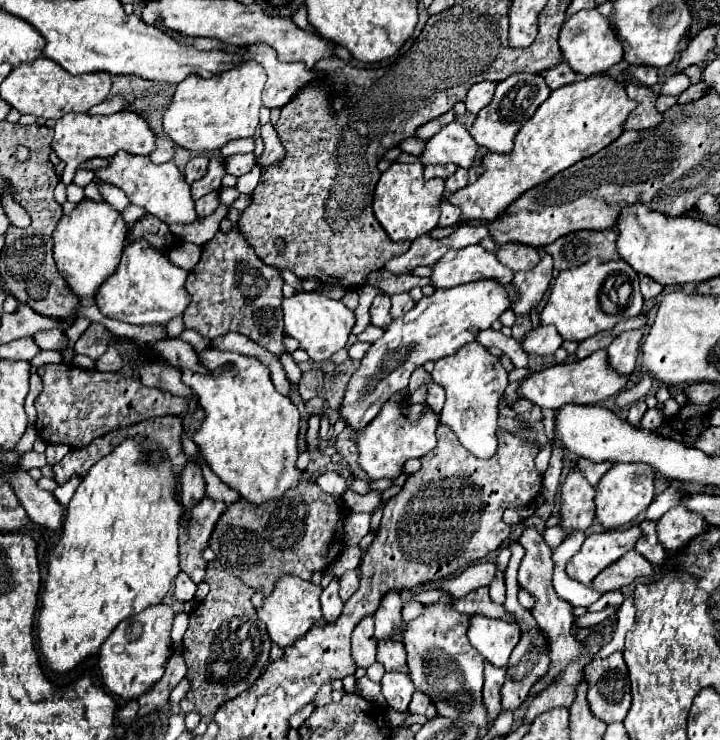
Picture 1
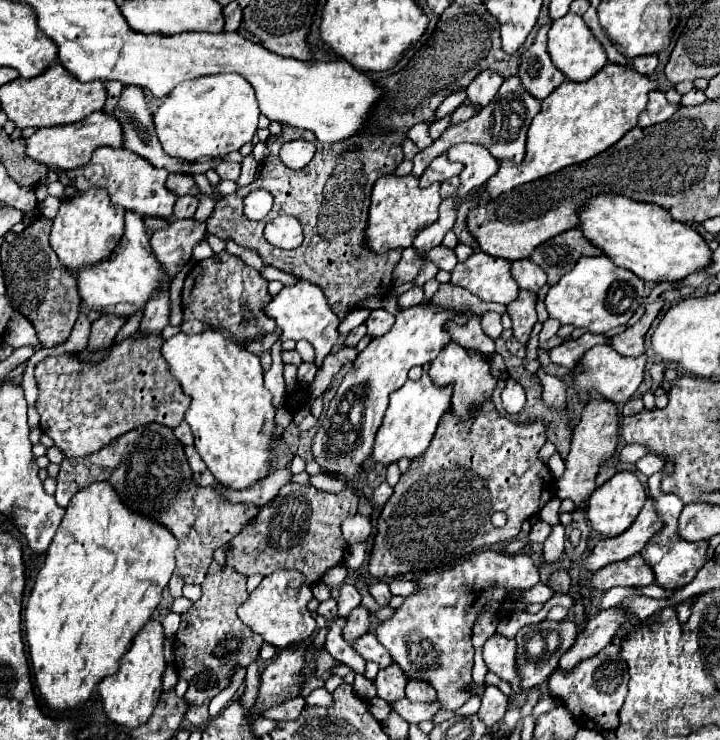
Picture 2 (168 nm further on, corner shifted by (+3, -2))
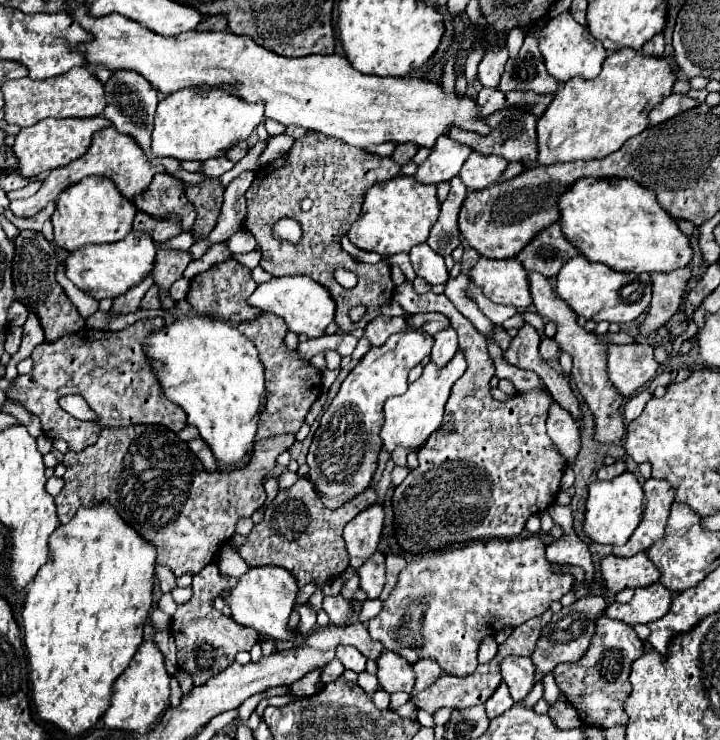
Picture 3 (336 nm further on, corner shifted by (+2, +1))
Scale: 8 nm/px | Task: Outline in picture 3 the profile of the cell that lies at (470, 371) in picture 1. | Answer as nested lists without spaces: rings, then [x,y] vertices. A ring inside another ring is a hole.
[[[452,327],[434,335],[434,347],[432,347],[430,357],[438,369],[446,367],[450,363],[450,359],[454,359],[456,351],[458,351],[458,337]]]

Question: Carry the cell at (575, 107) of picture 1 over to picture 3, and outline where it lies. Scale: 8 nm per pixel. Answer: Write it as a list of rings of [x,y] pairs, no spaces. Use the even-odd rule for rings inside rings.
[[[620,49],[606,57],[596,79],[570,79],[556,93],[546,113],[536,123],[538,157],[534,165],[556,165],[570,161],[602,159],[614,153],[626,139],[648,127],[648,111],[670,95],[674,85],[672,67],[660,57],[646,57],[640,51]]]

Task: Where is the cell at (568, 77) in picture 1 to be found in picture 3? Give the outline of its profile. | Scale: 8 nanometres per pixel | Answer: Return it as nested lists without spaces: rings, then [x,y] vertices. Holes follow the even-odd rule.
[[[548,19],[536,31],[528,33],[516,59],[508,59],[500,79],[500,91],[534,91],[544,95],[558,89],[558,81],[548,73],[538,47],[538,37],[546,23]]]

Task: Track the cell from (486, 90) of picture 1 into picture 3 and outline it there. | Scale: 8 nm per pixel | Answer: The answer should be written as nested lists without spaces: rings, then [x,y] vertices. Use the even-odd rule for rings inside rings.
[[[490,49],[490,53],[484,55],[484,59],[478,65],[478,81],[484,87],[498,87],[500,75],[504,71],[504,65],[508,61],[508,49]]]

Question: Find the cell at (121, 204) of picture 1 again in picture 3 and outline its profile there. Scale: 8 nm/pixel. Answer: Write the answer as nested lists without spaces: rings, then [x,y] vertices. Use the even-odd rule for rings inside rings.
[[[130,231],[126,239],[116,243],[104,245],[86,245],[66,259],[66,277],[84,293],[92,295],[94,299],[116,299],[124,295],[128,289],[136,287],[142,279],[146,279],[154,267],[156,247],[148,233],[144,231]]]

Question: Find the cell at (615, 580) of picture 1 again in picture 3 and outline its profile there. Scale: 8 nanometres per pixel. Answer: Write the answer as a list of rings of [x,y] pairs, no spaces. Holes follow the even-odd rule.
[[[636,553],[628,559],[608,555],[602,559],[600,575],[606,589],[618,593],[626,587],[646,587],[658,581],[656,565],[646,557],[646,553]]]

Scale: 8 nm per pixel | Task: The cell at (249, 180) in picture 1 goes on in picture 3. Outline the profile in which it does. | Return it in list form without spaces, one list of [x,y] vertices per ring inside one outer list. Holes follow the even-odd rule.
[[[190,229],[190,231],[186,231],[186,233],[180,233],[180,235],[172,237],[172,239],[166,241],[164,245],[174,247],[174,249],[190,249],[190,247],[194,245],[194,241],[196,241],[196,235],[194,235],[192,229]]]

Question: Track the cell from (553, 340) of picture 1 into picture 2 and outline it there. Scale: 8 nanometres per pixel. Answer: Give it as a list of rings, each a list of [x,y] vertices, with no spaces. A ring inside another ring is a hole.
[[[547,318],[547,320],[543,322],[543,330],[539,332],[539,342],[547,342],[551,336],[555,336],[557,330],[559,330],[559,326],[561,326],[561,324],[557,324],[557,320]]]

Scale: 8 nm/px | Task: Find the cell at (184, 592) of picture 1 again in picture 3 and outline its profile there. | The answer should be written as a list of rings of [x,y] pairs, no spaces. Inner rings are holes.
[[[158,565],[158,569],[156,569],[156,577],[160,579],[160,589],[162,589],[164,593],[172,593],[172,591],[178,587],[178,583],[176,583],[176,575],[174,575],[168,567],[164,567],[164,565]]]

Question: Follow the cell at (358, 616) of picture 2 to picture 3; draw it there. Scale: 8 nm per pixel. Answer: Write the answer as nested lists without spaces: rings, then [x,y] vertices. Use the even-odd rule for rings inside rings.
[[[334,595],[334,597],[326,597],[322,603],[322,609],[328,613],[330,623],[336,627],[346,627],[352,623],[354,619],[354,607],[350,601],[346,601],[342,595]]]

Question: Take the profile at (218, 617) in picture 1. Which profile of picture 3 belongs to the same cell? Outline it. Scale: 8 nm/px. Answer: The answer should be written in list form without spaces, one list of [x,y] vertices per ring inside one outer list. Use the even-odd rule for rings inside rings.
[[[216,563],[206,565],[200,573],[194,575],[192,583],[192,599],[178,607],[172,617],[172,635],[178,647],[178,667],[188,671],[194,679],[194,685],[204,685],[210,677],[224,671],[230,663],[234,663],[234,655],[238,651],[250,651],[254,643],[258,643],[258,633],[252,627],[244,627],[236,623],[230,615],[216,611],[212,607],[214,599],[222,591],[230,591],[238,585],[238,577],[230,577],[220,573]]]

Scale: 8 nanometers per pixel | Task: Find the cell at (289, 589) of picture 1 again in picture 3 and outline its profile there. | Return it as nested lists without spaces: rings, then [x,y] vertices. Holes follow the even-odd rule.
[[[252,567],[240,577],[234,591],[230,591],[232,617],[248,627],[254,627],[260,635],[274,641],[294,641],[298,637],[296,629],[288,629],[288,617],[296,607],[298,579],[282,567]]]

